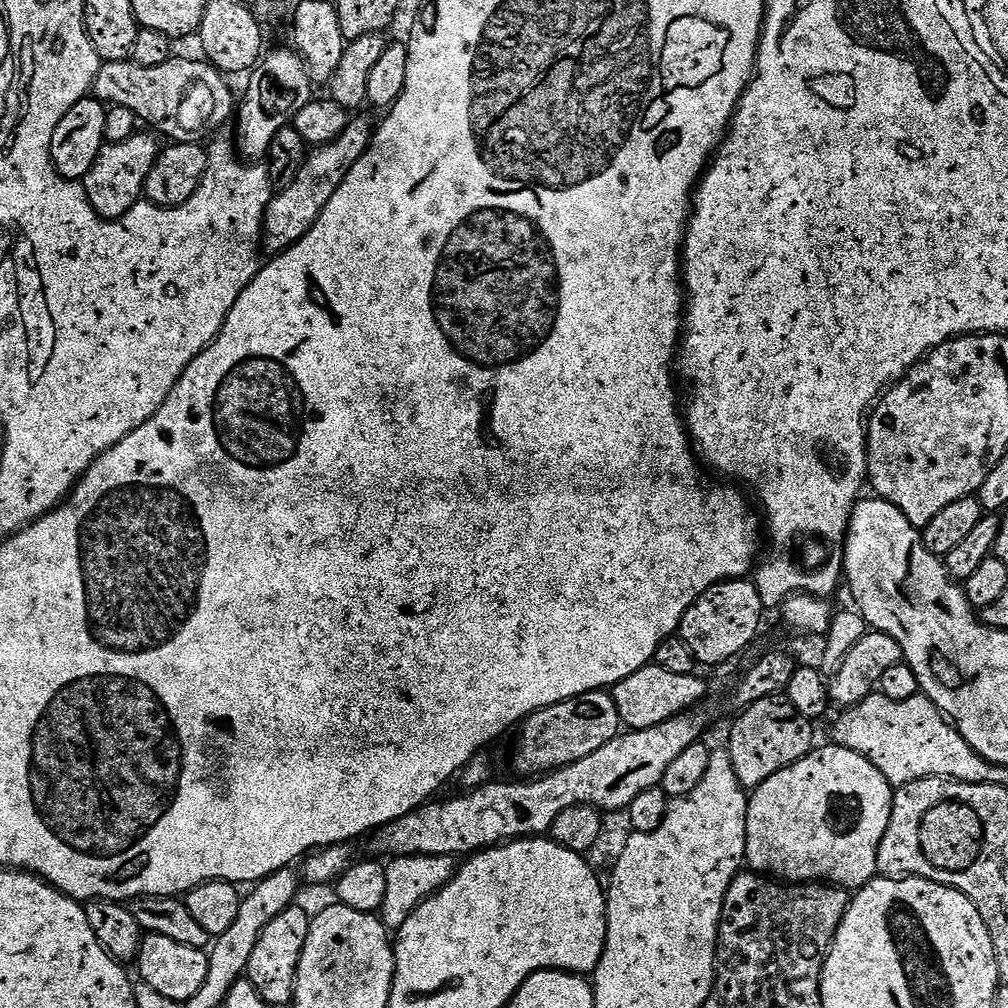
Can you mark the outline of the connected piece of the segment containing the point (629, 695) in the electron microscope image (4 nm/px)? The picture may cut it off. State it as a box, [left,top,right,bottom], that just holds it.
[610,662,708,732]

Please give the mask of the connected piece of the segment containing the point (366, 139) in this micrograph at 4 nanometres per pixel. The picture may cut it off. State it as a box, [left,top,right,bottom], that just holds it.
[262,119,374,254]

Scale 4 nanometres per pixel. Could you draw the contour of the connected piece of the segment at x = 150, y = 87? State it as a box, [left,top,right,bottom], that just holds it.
[91,58,238,144]

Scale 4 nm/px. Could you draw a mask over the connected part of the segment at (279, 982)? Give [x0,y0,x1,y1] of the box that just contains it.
[246,906,312,1006]

